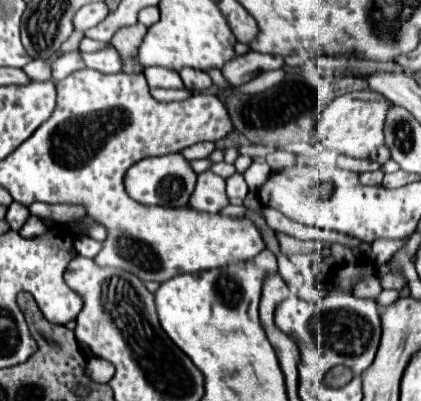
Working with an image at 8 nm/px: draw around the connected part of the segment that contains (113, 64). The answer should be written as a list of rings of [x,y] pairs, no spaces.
[[[106,46],[104,50],[98,50],[98,52],[92,52],[92,54],[80,52],[80,56],[82,56],[86,68],[92,68],[92,70],[98,70],[98,72],[104,72],[104,74],[122,72],[122,68],[124,68],[124,60],[120,58],[120,54],[114,46]]]

